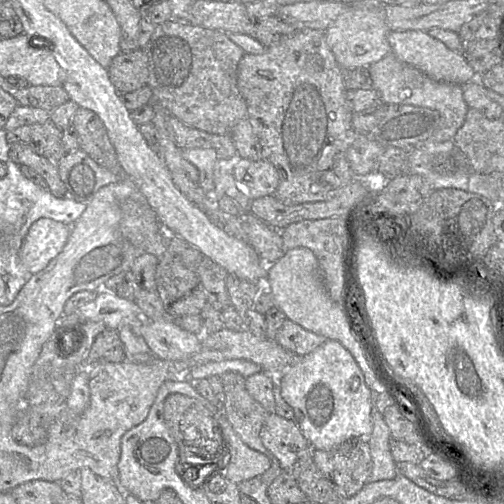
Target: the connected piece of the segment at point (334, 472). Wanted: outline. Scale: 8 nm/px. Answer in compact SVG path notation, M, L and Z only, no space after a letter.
M353 437L329 450L312 450L312 457L343 498L357 494L372 471L368 437Z

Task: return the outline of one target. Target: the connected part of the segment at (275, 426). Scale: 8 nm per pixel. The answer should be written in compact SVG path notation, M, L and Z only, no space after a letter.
M276 413L267 414L260 431L260 439L265 448L277 458L283 470L288 470L295 463L301 451L312 449L295 420L288 420Z

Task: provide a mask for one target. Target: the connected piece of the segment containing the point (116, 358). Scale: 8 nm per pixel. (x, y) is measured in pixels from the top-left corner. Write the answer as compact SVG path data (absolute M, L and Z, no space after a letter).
M106 329L96 337L86 357L84 368L88 369L96 363L121 363L123 361L127 361L126 354L117 330Z

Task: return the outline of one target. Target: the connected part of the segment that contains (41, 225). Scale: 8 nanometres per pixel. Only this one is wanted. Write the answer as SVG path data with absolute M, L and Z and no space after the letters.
M40 218L29 228L19 256L24 267L33 275L39 273L64 248L71 227L51 218Z

